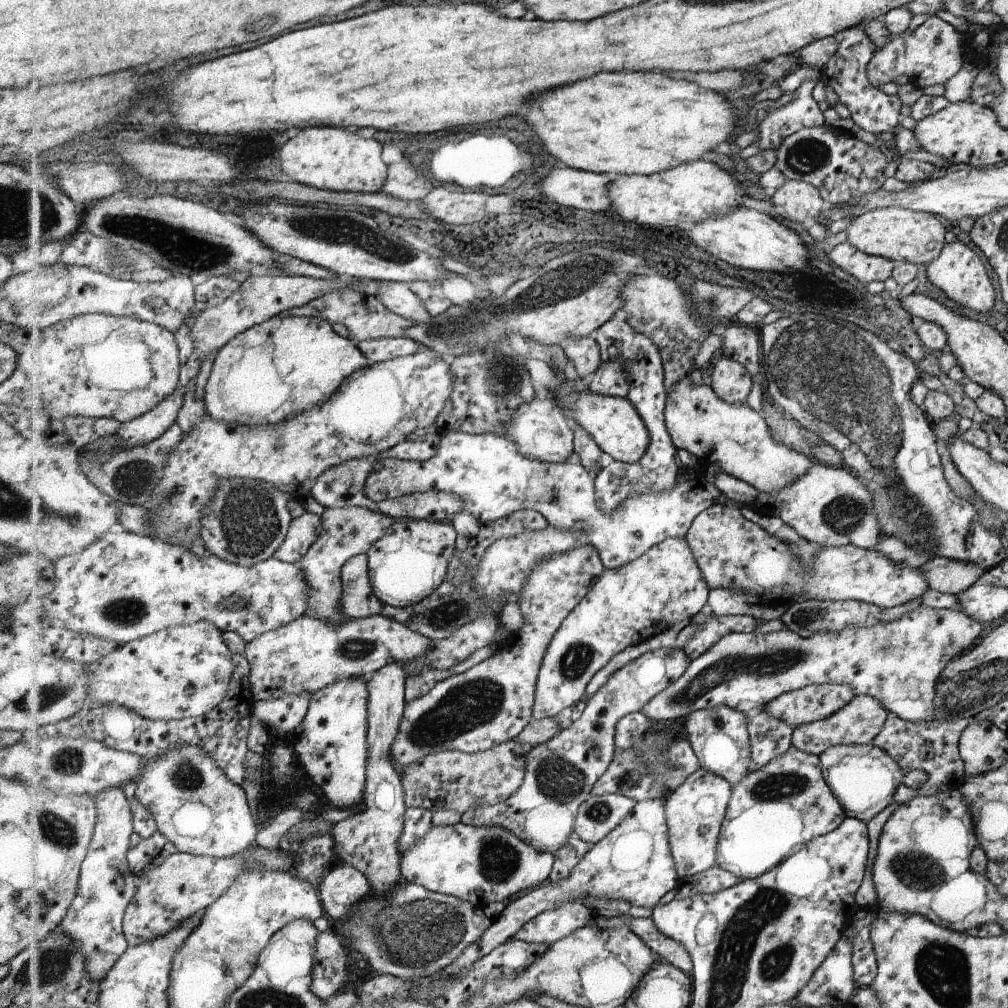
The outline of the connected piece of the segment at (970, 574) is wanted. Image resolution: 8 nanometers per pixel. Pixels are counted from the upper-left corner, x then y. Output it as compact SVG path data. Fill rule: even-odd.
M932 556L927 567L919 568L919 570L929 582L931 590L956 596L978 582L984 573L983 568L979 568L973 562L949 560L949 558L937 556Z

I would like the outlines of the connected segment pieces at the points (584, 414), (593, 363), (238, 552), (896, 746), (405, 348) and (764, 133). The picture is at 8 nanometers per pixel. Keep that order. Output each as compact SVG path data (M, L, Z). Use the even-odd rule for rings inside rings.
M575 380L560 381L559 387L549 396L555 398L563 408L570 414L573 423L579 423L599 444L602 450L608 453L614 460L629 462L633 464L639 462L645 452L648 452L651 444L651 435L648 425L640 417L639 413L629 398L619 396L603 396L595 394L590 389L583 392L575 392ZM569 397L570 402L566 401Z
M594 336L570 338L564 344L564 352L579 377L585 378L589 374L595 374L603 363L600 346Z
M233 478L221 480L215 498L202 519L201 538L209 555L219 556L241 566L254 566L274 556L285 542L293 522L289 502L291 494L277 490L267 480Z
M891 712L887 713L888 718L884 720L884 726L873 739L872 745L888 753L896 761L903 776L911 770L919 770L927 775L927 780L917 789L908 788L903 783L899 784L893 794L893 800L902 803L915 796L931 796L945 792L945 790L959 789L966 780L963 761L959 755L959 738L970 719L930 720L911 724L911 722L897 718Z
M409 337L365 339L356 343L365 352L371 365L394 358L405 358L405 356L417 354L423 348L423 344Z
M805 80L797 90L793 102L780 108L760 113L757 140L760 151L779 148L782 142L802 128L820 127L825 124L824 105L813 98L818 80Z

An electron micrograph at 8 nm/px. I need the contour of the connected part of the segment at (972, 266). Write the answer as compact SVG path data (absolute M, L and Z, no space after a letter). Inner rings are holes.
M960 241L945 243L940 255L927 266L926 274L931 284L939 288L947 298L959 302L961 306L979 314L991 310L995 292L987 278L985 266L981 264L981 260L977 258L975 252L971 248L967 248L965 244L961 244Z

